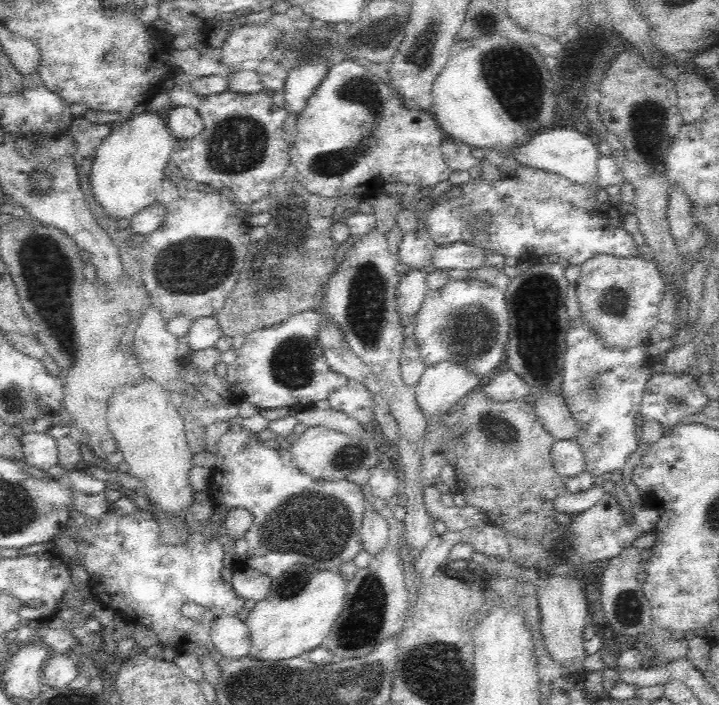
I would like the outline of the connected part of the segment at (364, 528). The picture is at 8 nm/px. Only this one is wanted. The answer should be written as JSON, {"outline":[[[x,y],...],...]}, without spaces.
{"outline":[[[367,508],[359,528],[360,543],[363,551],[378,555],[389,542],[389,526],[384,516],[373,508]]]}

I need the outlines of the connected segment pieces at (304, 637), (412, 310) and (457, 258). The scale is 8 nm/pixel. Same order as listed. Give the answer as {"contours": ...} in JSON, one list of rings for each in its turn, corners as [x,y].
{"contours":[[[[297,565],[271,583],[270,594],[249,610],[245,620],[251,640],[249,655],[265,661],[288,660],[325,643],[346,598],[347,581],[338,570]]],[[[411,269],[399,280],[396,291],[396,308],[401,320],[405,326],[412,322],[423,303],[426,291],[428,290],[426,282],[427,273],[422,269]]],[[[462,241],[438,245],[432,253],[432,263],[438,270],[474,270],[484,266],[486,260],[488,256],[481,248]]]]}

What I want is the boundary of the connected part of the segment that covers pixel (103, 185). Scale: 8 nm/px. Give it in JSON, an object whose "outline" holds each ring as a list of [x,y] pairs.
{"outline":[[[144,112],[119,122],[99,144],[89,170],[89,182],[101,213],[111,220],[131,219],[155,203],[161,190],[164,168],[171,160],[175,138],[158,114]]]}

